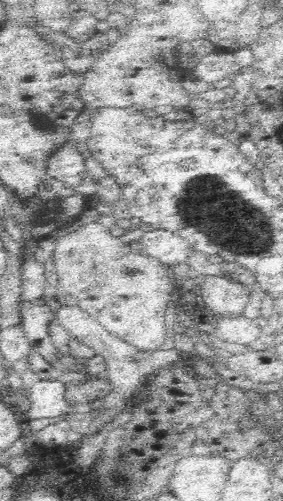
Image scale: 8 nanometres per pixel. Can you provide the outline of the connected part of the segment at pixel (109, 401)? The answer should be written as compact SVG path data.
M61 306L54 313L54 320L58 324L62 325L67 329L69 336L73 340L77 340L80 343L87 345L90 350L93 350L95 355L100 355L104 358L104 363L106 364L106 371L103 377L105 380L110 382L112 388L110 392L102 398L98 403L103 404L104 412L100 412L98 416L93 418L93 422L90 424L89 429L86 433L96 433L100 430L104 430L102 426L106 426L110 420L114 420L118 414L128 410L131 404L131 399L129 399L129 393L137 390L138 386L145 381L149 374L152 374L158 368L166 366L166 364L174 364L174 362L185 363L188 366L195 366L198 359L192 354L191 350L183 351L180 347L176 348L176 345L168 345L159 350L141 352L127 344L126 342L110 335L104 327L96 323L94 319L90 318L88 313L82 311L80 307L73 306Z

